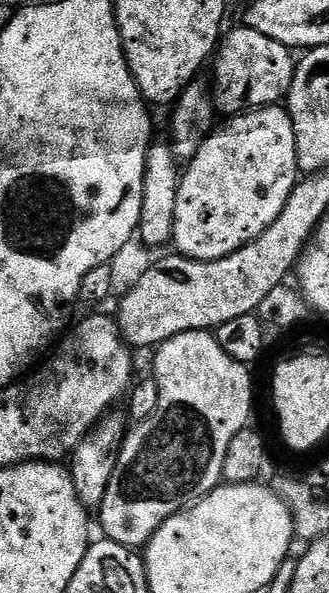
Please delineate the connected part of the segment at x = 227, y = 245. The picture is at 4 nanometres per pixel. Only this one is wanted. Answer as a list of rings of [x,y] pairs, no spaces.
[[[257,107],[229,120],[232,121],[225,128],[217,127],[200,143],[195,156],[187,161],[188,169],[183,169],[176,191],[172,244],[186,259],[192,260],[188,262],[225,260],[258,240],[273,227],[298,183],[296,139],[287,107]]]

